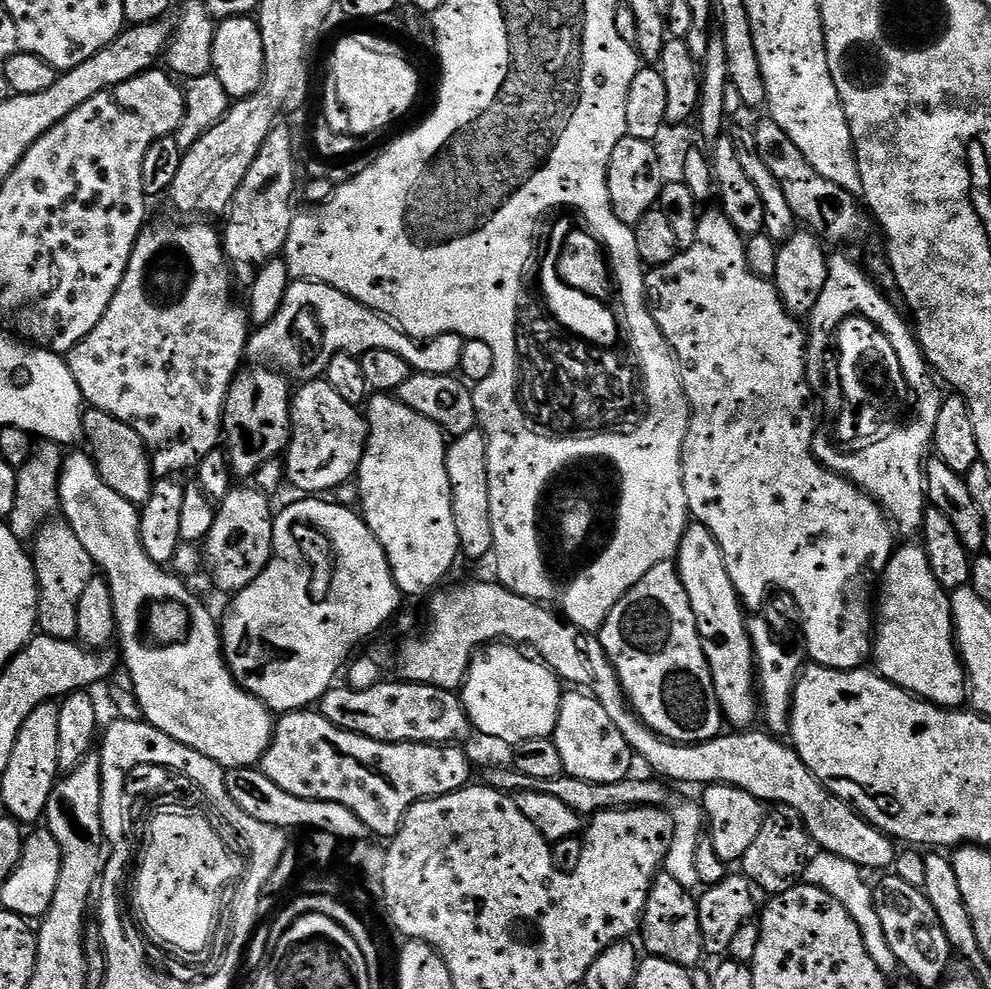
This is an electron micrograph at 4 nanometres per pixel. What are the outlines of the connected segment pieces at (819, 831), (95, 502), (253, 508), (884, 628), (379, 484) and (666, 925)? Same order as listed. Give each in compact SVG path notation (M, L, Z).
M476 580L473 584L460 584L457 588L449 590L445 596L431 597L432 609L428 612L428 621L424 624L424 633L421 636L408 636L400 644L400 672L405 680L412 680L416 684L429 684L439 688L459 689L468 679L468 668L472 664L472 657L477 651L493 642L507 642L513 646L523 646L525 649L533 648L535 655L548 665L554 675L568 686L579 686L596 697L610 714L610 722L618 726L618 734L626 738L628 747L637 757L640 756L653 768L655 775L661 781L673 780L676 784L725 784L746 790L754 798L758 798L765 805L781 806L794 809L804 820L811 843L817 849L838 854L848 862L854 862L859 868L888 868L895 865L898 855L897 845L892 837L887 836L880 828L874 827L869 820L865 820L860 813L854 811L849 804L842 802L833 792L820 784L809 768L802 762L796 750L785 741L780 742L779 737L767 730L732 730L727 734L715 736L712 740L704 740L701 744L677 744L675 740L667 740L665 736L658 735L653 728L648 728L646 722L639 716L636 709L624 693L623 686L616 676L614 666L608 660L604 648L600 645L599 635L590 632L581 632L568 623L567 619L555 616L543 603L526 598L522 594L514 594L505 584L488 580Z
M69 451L63 457L63 464L61 466L59 509L62 511L63 519L74 530L74 534L78 534L78 542L82 542L82 546L86 546L86 554L90 554L93 564L96 565L104 579L111 586L112 597L114 598L118 645L120 644L124 650L124 656L122 652L122 664L123 667L124 664L128 667L128 676L132 679L132 682L130 681L130 689L141 704L141 710L144 714L143 719L147 723L154 725L158 730L162 730L162 734L170 734L170 738L182 742L182 746L190 746L190 750L198 750L198 754L206 754L206 758L214 758L214 762L218 762L225 770L230 768L251 768L259 765L263 761L266 750L272 741L274 716L258 697L245 692L237 680L233 678L232 671L228 669L228 663L224 661L222 632L218 627L217 617L216 620L212 617L211 610L184 585L187 583L179 575L173 574L167 567L155 564L148 557L140 537L140 514L137 505L131 504L126 498L122 498L122 494L118 494L114 490L110 490L110 486L106 486L106 482L100 477L100 471L96 469L96 461L92 459L87 451L70 452L72 451Z
M249 486L249 488L233 487L232 491L226 494L224 500L219 501L214 518L214 526L210 530L206 541L206 564L212 567L212 580L227 594L241 592L250 582L262 574L262 570L272 561L272 522L274 519L273 501L265 496L259 488Z
M901 543L895 549L886 566L884 575L880 577L878 585L878 611L874 616L874 668L880 675L887 678L891 684L897 684L900 688L905 688L914 696L919 696L921 700L928 700L932 704L937 704L940 708L951 708L960 710L965 707L970 696L968 687L968 673L964 671L964 661L960 659L960 649L956 646L956 623L952 621L952 602L949 593L940 585L938 578L934 578L934 570L930 566L927 547L916 544Z
M376 394L371 397L367 401L366 404L366 419L368 421L368 445L366 446L366 450L364 451L364 457L362 458L362 462L360 463L360 471L358 473L358 481L360 480L360 504L359 507L362 509L362 515L364 517L365 522L370 526L370 530L374 535L378 538L378 542L384 547L384 553L386 554L386 558L390 562L390 570L392 571L392 577L394 578L394 582L400 587L401 593L405 597L408 596L420 596L423 592L431 593L433 590L431 588L436 588L440 583L443 582L444 579L448 576L448 571L451 570L452 567L456 564L456 559L461 559L462 553L460 551L460 543L458 542L458 529L454 527L454 510L452 509L452 483L450 482L450 478L448 477L448 471L446 470L446 454L448 453L449 441L446 439L446 433L442 431L440 427L438 427L434 422L430 422L430 418L422 418L422 414L418 414L418 410L410 410L410 406L406 406L401 400L396 399L395 395L392 394Z
M662 870L650 886L644 915L640 918L638 937L642 948L644 943L643 951L649 956L657 956L689 970L697 967L703 961L700 959L706 956L700 933L699 909L697 897Z

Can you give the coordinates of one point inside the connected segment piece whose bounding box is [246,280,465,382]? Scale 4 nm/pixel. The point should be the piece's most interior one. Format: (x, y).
(315, 323)

